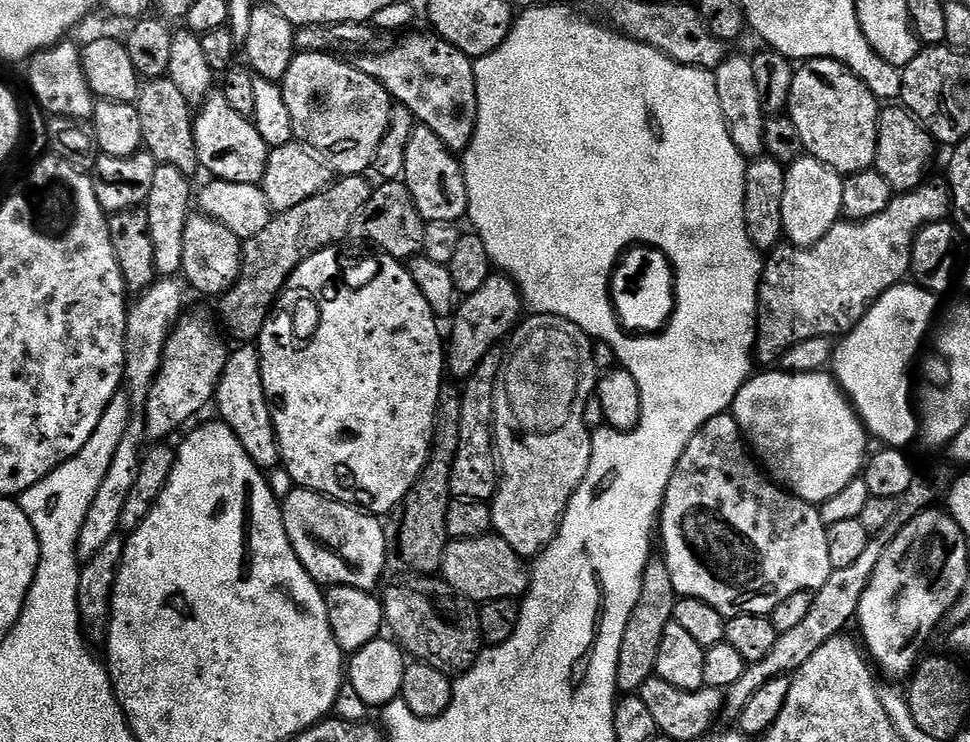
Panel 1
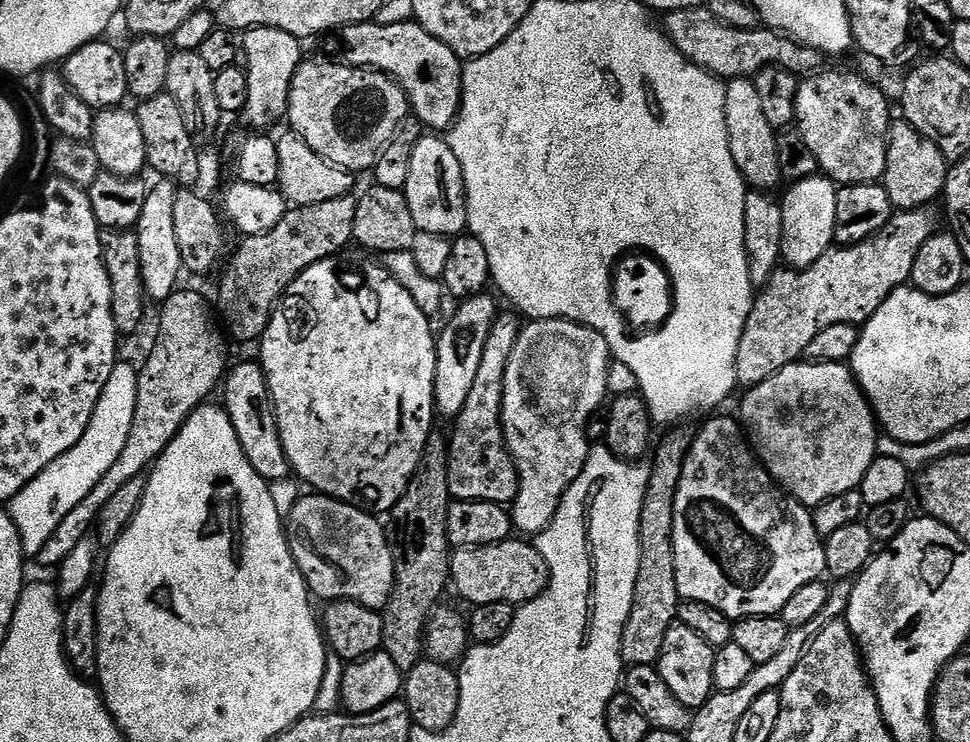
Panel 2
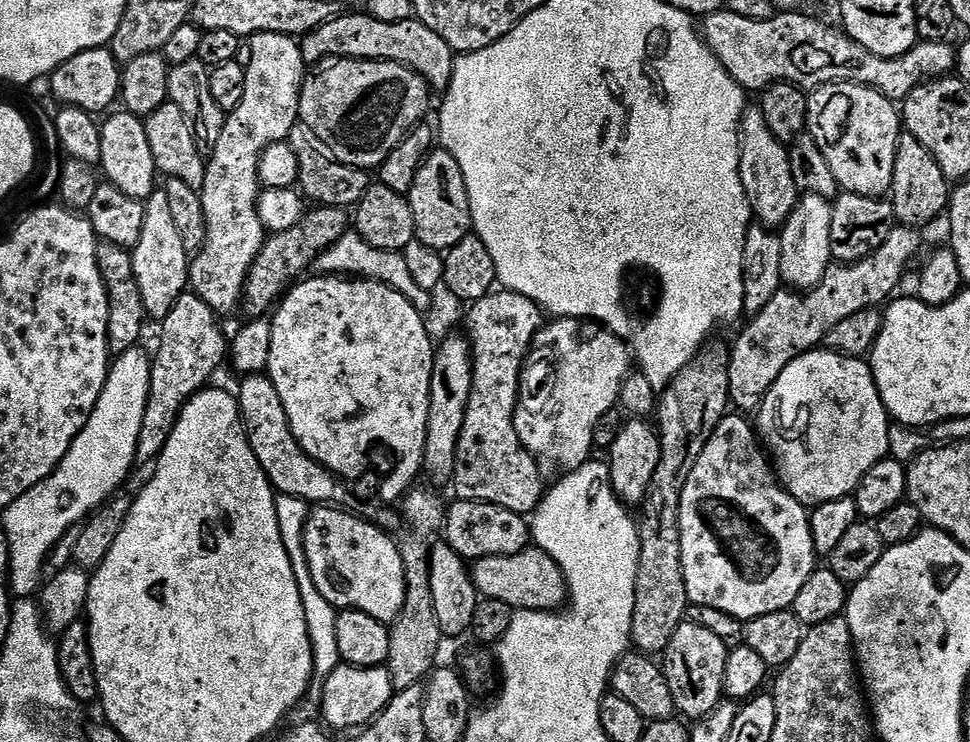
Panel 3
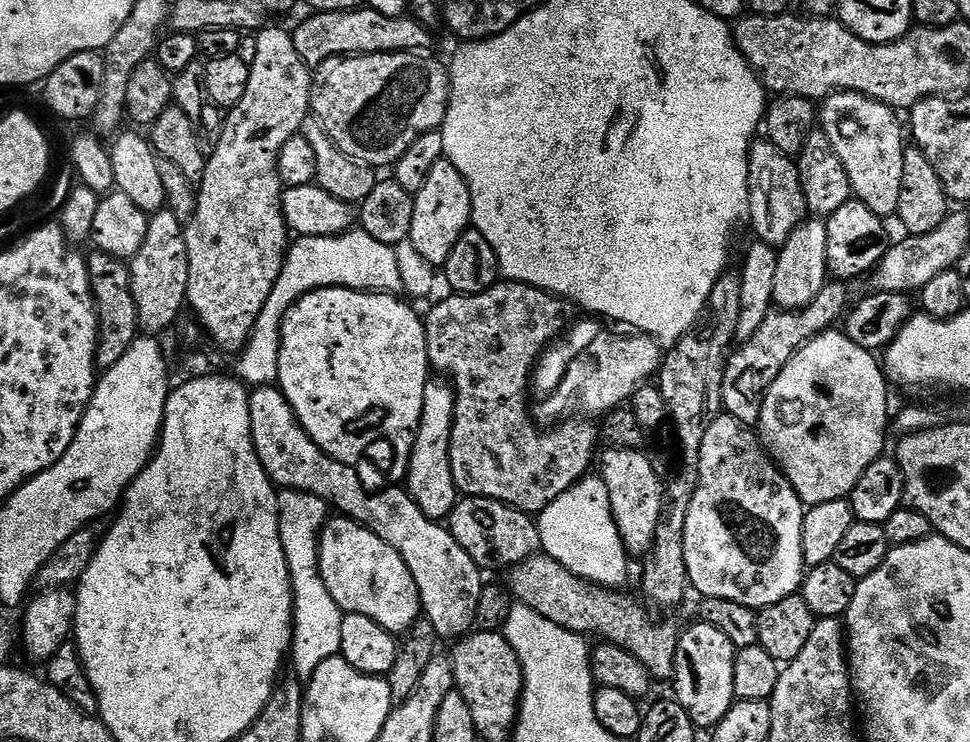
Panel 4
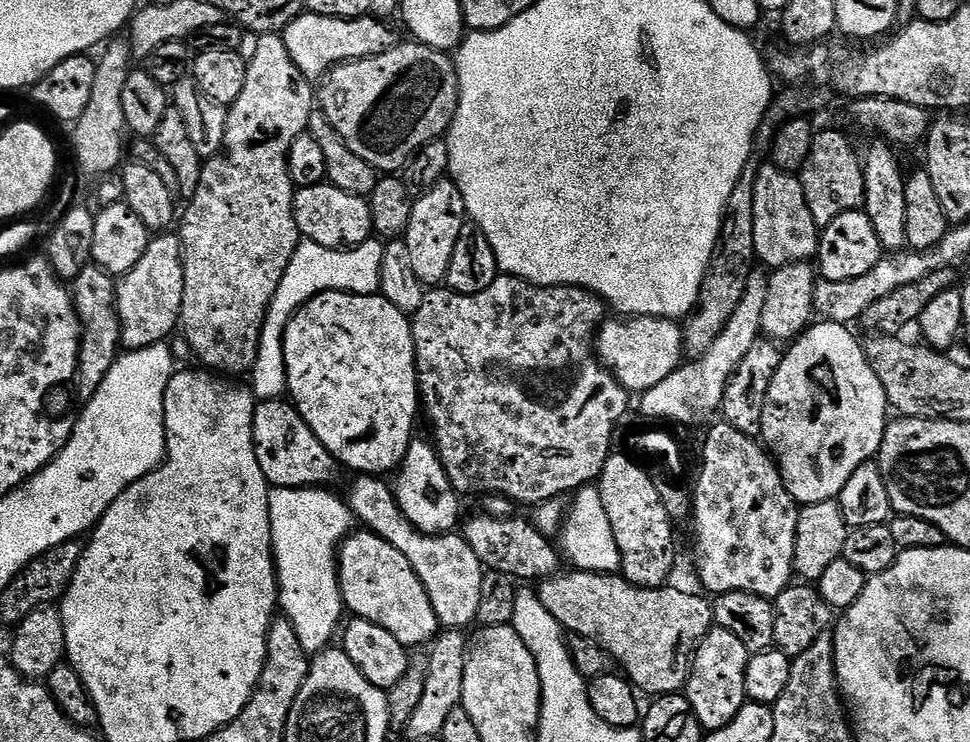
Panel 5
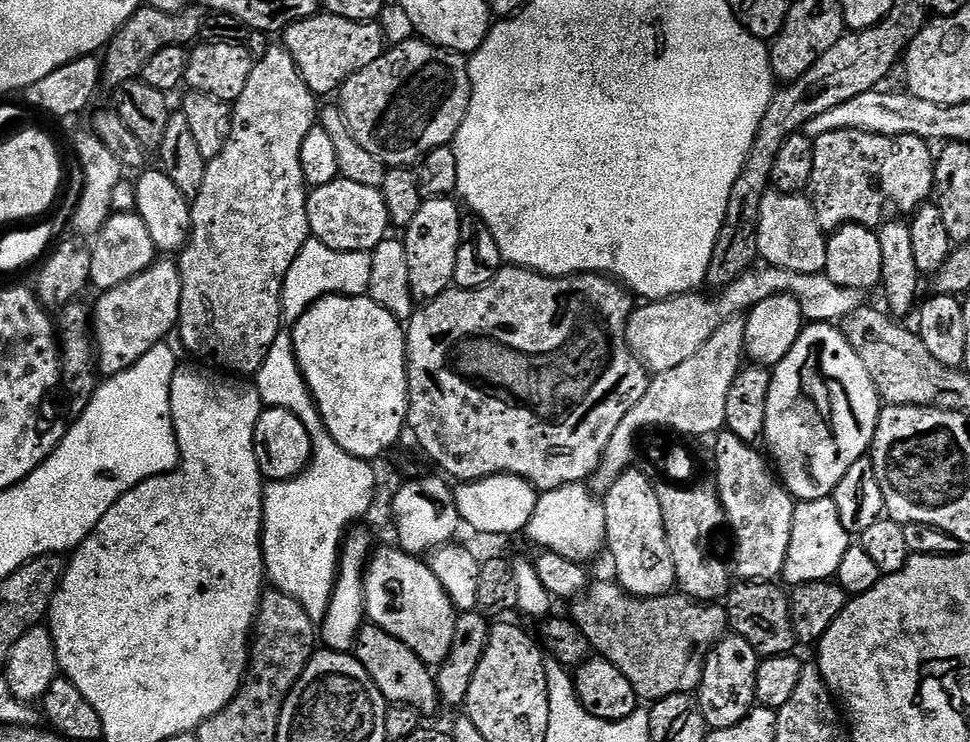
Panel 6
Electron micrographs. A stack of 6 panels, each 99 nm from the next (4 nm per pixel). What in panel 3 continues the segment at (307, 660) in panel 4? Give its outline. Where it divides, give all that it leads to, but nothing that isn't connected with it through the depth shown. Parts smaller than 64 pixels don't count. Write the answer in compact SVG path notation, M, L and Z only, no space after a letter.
M277 495L276 513L278 514L278 530L282 534L282 542L286 546L286 554L290 554L290 566L294 566L294 578L298 582L298 594L302 594L302 610L306 610L306 630L310 634L312 647L312 680L308 683L308 693L299 705L292 709L290 720L293 725L314 724L321 719L320 703L324 693L324 677L342 662L338 654L338 610L322 594L318 594L318 586L314 586L314 578L310 574L310 566L304 553L304 527L308 521L310 508L303 500L293 496Z

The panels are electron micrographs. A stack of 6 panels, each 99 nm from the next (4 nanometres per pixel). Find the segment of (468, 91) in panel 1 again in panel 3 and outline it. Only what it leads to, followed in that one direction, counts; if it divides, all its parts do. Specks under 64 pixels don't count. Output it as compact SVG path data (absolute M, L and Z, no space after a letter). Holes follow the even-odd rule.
M333 16L314 31L307 32L299 41L305 65L320 66L333 58L345 60L393 60L412 68L427 82L433 93L447 92L452 81L454 53L430 26L415 18L391 24L378 22L373 16ZM332 56L332 57L331 57ZM324 60L324 61L323 61ZM316 64L316 65L312 65Z

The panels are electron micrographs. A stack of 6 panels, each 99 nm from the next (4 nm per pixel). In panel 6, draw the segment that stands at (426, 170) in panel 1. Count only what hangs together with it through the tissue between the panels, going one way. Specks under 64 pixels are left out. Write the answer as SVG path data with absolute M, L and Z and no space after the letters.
M455 199L425 200L414 217L414 222L403 233L406 263L410 265L410 290L417 302L438 298L453 287L454 265L458 263L461 205Z

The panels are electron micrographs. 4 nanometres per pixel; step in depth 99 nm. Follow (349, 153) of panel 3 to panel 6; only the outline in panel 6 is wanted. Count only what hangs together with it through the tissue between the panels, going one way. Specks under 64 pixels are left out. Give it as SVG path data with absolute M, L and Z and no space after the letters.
M409 38L393 43L378 59L370 62L370 66L355 72L338 89L340 113L344 116L350 134L354 134L354 142L358 142L362 150L374 154L374 158L378 158L388 168L415 165L430 150L449 147L466 118L471 97L468 60L461 53L450 52L423 38Z

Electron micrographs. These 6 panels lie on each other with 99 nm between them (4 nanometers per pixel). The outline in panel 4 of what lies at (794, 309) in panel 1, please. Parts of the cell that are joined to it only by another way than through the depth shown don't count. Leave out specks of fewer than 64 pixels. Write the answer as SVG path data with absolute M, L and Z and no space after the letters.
M829 282L810 306L769 312L766 322L758 326L755 334L750 334L748 340L737 343L731 349L722 378L722 408L727 415L749 426L759 425L766 394L770 386L774 386L778 374L782 374L786 362L794 358L799 348L806 347L820 333L829 331L835 325L832 323L836 319L837 323L847 313L850 307L848 288L849 285L844 282Z

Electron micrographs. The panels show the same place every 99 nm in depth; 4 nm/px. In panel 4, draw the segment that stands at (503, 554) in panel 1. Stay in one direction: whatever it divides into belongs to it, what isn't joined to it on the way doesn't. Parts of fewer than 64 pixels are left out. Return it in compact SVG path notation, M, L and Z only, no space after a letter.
M537 554L523 560L511 569L507 576L508 591L523 607L554 622L554 626L562 626L585 638L600 636L596 638L622 646L622 650L630 650L630 654L634 654L634 658L638 658L638 662L646 666L653 681L671 681L681 629L672 624L659 624L658 621L652 620L651 614L647 612L649 609L639 599L636 601L632 596L623 596L623 591L620 590L590 584L566 570L566 566L562 566L553 556L547 554Z

